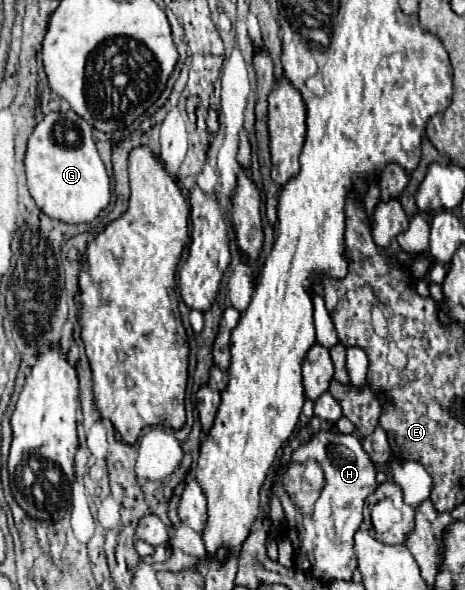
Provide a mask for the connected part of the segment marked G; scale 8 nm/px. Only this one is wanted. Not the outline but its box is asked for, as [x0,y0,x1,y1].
[27,112,111,224]

